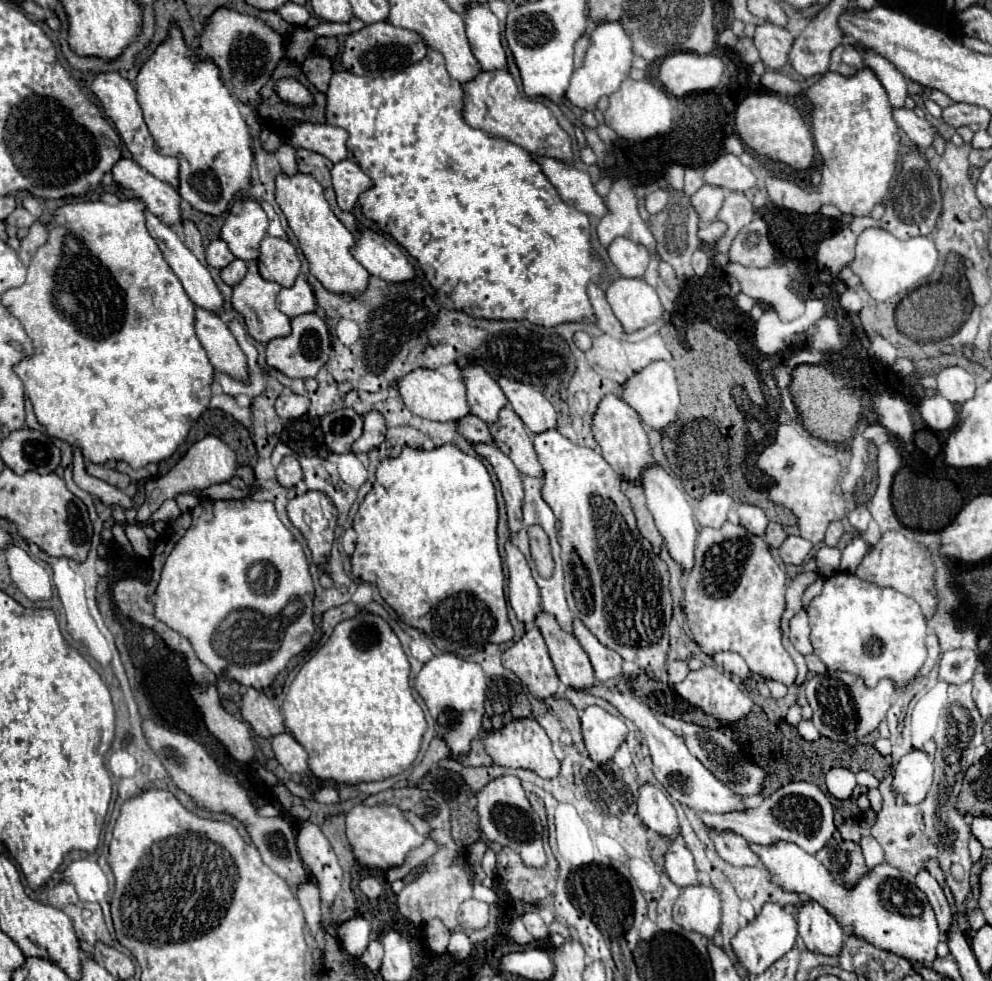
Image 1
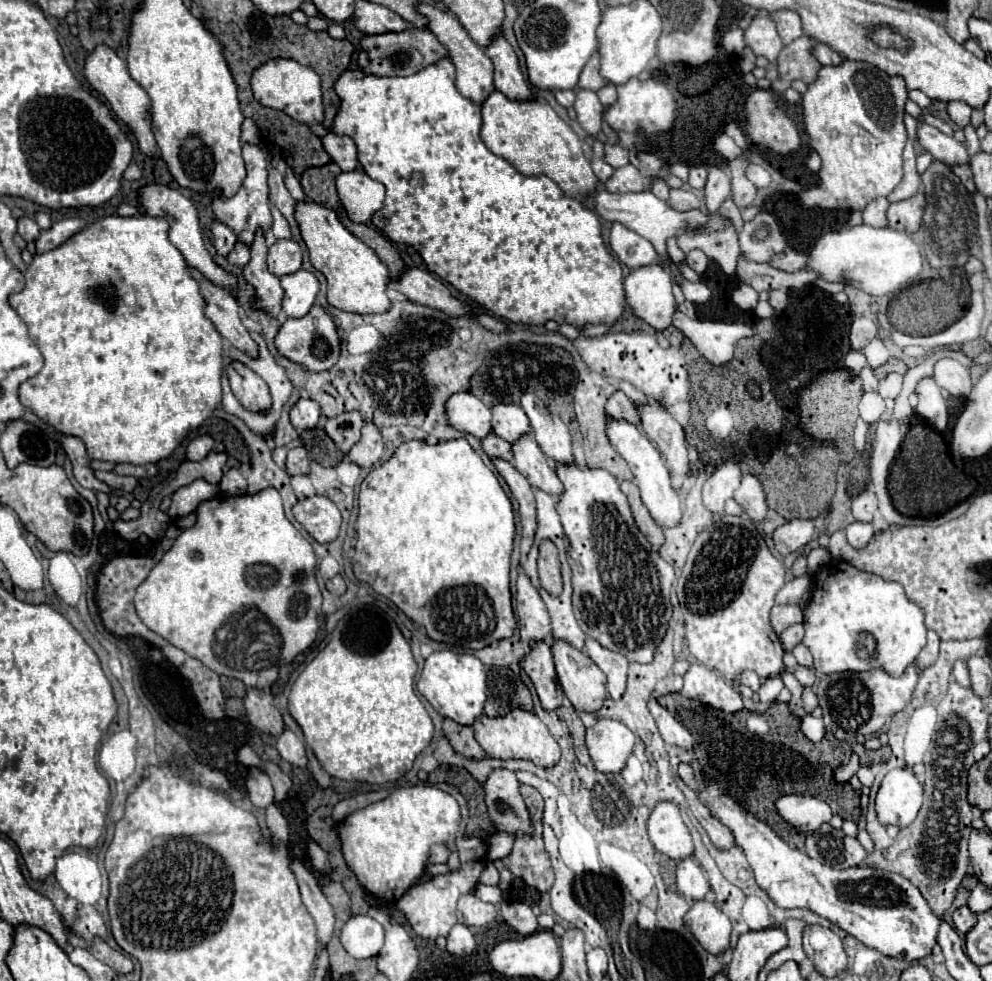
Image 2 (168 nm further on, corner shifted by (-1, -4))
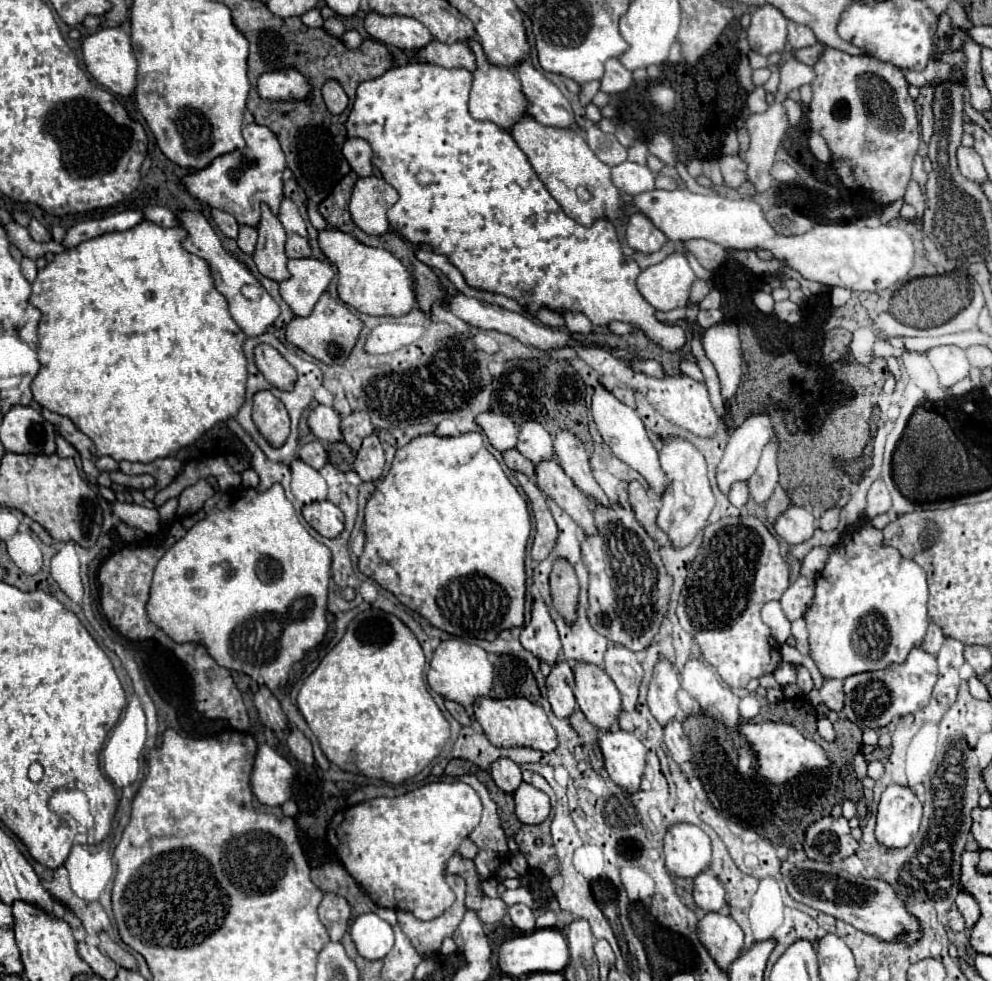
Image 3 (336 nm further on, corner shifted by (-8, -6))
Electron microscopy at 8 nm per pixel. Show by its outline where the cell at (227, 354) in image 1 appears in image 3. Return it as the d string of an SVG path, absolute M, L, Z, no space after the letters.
M262 390L254 396L254 410L252 410L254 424L258 426L260 434L270 442L270 446L280 448L288 434L290 434L290 418L286 406L268 390Z

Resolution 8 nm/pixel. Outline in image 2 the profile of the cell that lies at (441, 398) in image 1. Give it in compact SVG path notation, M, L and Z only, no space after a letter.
M457 392L445 404L447 424L459 432L469 432L475 438L485 438L491 432L491 410L471 392Z

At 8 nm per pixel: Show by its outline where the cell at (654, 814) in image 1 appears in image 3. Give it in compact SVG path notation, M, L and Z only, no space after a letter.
M676 824L664 836L666 870L680 878L696 878L712 862L710 836L694 824Z

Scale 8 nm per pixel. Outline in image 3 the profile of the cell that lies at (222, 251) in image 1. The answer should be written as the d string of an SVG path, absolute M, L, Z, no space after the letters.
M212 210L212 218L216 222L216 226L228 236L228 238L236 238L238 236L238 222L234 220L232 214L224 212L224 210Z

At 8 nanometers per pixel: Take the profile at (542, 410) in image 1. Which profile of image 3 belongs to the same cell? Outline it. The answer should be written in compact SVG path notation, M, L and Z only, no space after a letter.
M564 430L556 436L554 456L556 456L556 462L562 466L562 470L588 498L592 498L600 506L610 506L608 496L592 476L592 468L588 464L588 454L584 450L584 444L572 432Z

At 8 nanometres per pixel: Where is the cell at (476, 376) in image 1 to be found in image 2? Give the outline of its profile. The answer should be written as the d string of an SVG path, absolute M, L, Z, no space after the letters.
M497 402L491 406L491 426L493 432L507 442L517 440L525 432L531 432L529 418L521 410L521 406L507 402Z

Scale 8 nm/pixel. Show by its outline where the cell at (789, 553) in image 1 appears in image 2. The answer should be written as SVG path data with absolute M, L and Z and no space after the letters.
M791 520L783 526L779 526L773 532L773 542L775 542L775 550L781 556L799 552L803 546L809 544L809 540L813 538L815 528L811 520Z

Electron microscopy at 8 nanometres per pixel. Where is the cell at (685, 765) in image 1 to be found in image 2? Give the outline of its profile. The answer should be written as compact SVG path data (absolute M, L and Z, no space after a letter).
M697 761L681 763L677 776L699 796L711 814L731 830L737 846L745 852L755 872L759 888L765 890L779 908L807 908L855 936L865 946L897 960L915 962L931 954L939 930L939 918L931 912L919 888L915 888L907 878L867 866L847 870L823 866L805 852L791 848L763 820L747 812L747 808L743 808L733 796L727 796L719 784L711 784L711 780L707 780L697 767Z

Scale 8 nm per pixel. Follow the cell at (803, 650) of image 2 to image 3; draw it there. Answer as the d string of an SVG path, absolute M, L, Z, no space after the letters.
M802 618L796 620L796 622L792 622L792 634L796 638L796 650L800 654L808 654L810 652L808 650L808 630L806 630L806 624L804 624Z

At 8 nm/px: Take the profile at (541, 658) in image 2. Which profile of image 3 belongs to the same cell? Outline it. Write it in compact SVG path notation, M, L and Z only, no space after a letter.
M558 662L552 666L550 676L546 678L548 686L548 702L552 712L558 718L568 718L576 710L576 698L572 694L574 688L574 674L566 662Z

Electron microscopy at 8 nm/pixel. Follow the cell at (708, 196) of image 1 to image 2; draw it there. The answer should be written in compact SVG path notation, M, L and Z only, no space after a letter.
M713 166L709 170L709 178L705 184L705 208L707 212L717 212L721 204L729 198L731 194L731 178L727 170L721 170Z

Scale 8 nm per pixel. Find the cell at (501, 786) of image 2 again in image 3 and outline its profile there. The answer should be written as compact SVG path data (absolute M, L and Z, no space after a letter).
M508 758L494 760L490 766L490 774L492 774L494 782L498 784L498 788L504 792L514 792L522 782L520 766Z

